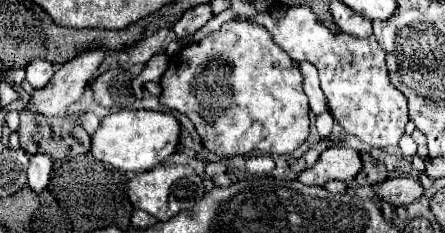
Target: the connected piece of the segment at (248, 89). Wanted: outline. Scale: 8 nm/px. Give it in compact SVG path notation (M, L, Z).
M230 20L222 24L218 32L212 32L198 44L186 46L170 58L170 66L160 80L162 92L158 100L168 108L186 114L192 120L204 148L222 158L290 154L306 140L310 132L310 106L302 90L302 82L304 78L298 70L298 64L288 54L280 52L280 48L276 48L266 28L248 24L246 20Z

